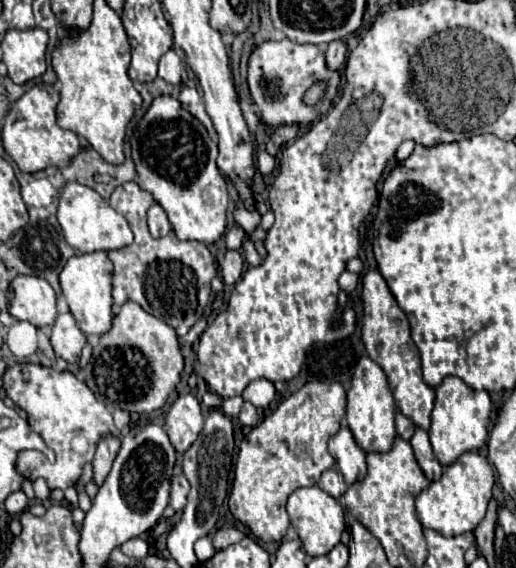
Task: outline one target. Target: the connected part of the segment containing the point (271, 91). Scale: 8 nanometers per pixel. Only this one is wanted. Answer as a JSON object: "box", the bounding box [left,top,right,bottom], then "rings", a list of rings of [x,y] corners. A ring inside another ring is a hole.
{"box":[248,38,340,126],"rings":[[[288,38],[280,42],[262,42],[256,44],[248,58],[248,86],[254,106],[258,108],[258,118],[264,126],[282,126],[282,124],[310,124],[316,118],[324,116],[334,104],[340,88],[340,70],[328,70],[324,50],[316,44],[298,44]],[[316,80],[332,82],[332,90],[326,90],[326,98],[318,106],[306,106],[302,102],[304,92]]]}

